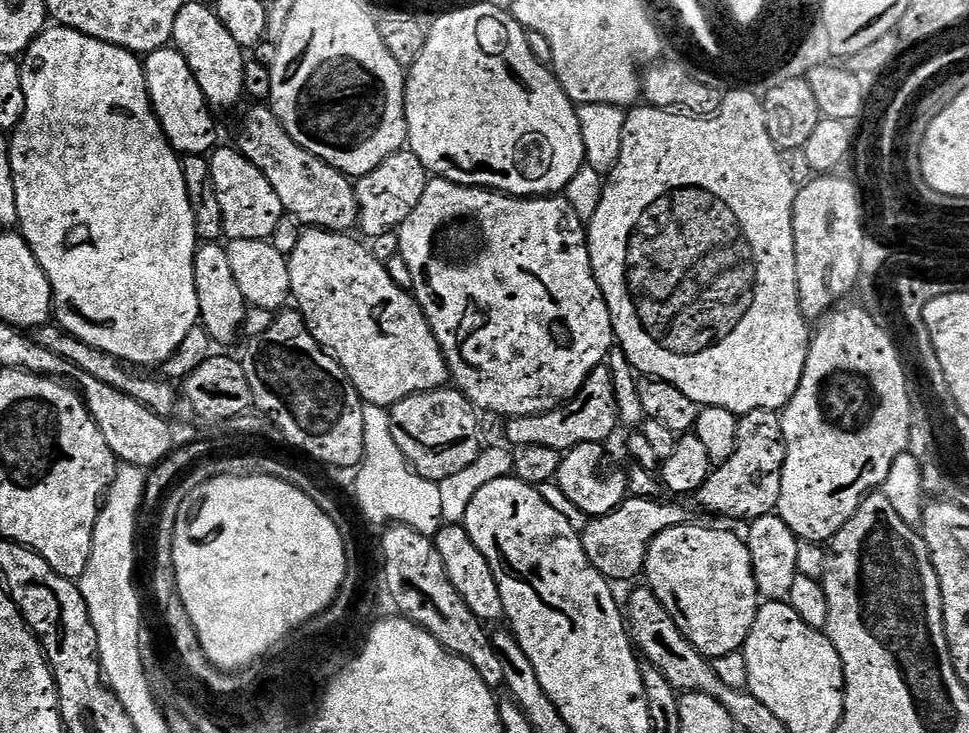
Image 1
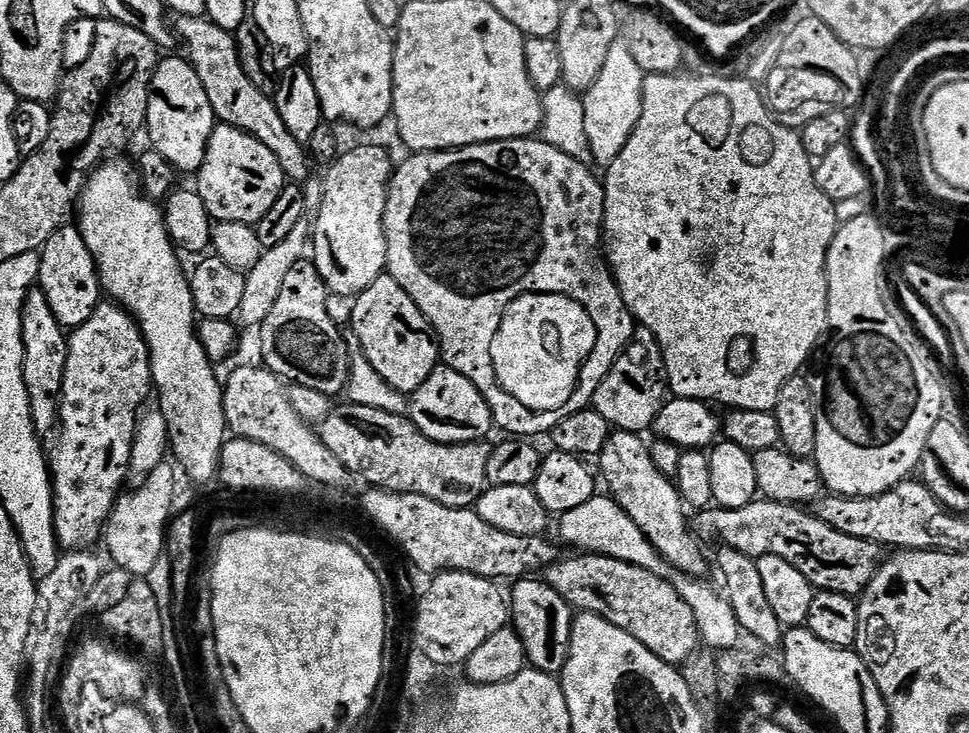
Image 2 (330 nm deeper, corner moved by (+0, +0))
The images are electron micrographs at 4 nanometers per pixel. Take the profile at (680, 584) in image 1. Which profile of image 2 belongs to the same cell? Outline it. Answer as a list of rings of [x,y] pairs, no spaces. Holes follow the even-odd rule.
[[[613,431],[600,450],[598,476],[608,489],[607,495],[625,515],[633,520],[638,530],[656,548],[664,563],[687,576],[700,578],[704,574],[704,556],[696,545],[697,539],[684,522],[686,505],[676,491],[676,485],[651,462],[649,445],[645,437],[635,432]]]

